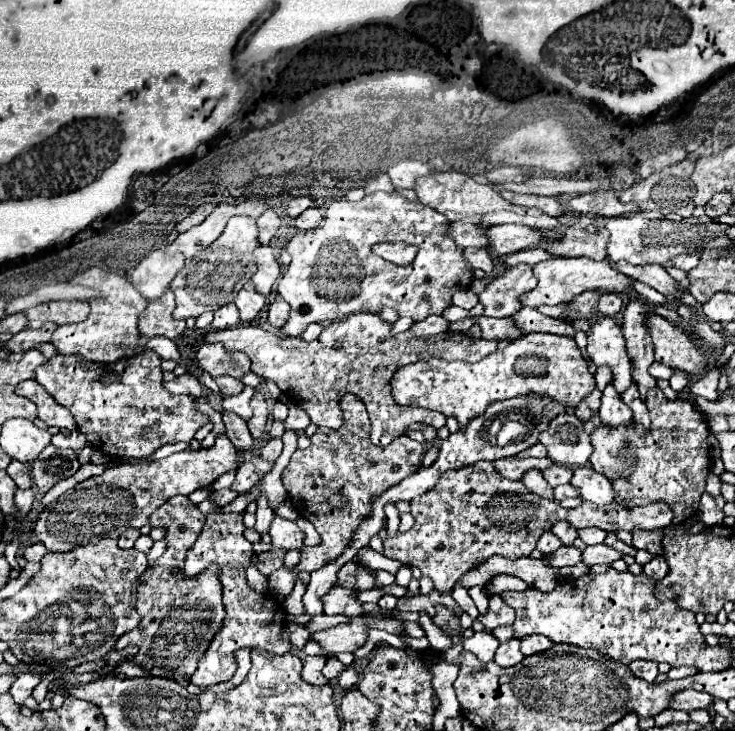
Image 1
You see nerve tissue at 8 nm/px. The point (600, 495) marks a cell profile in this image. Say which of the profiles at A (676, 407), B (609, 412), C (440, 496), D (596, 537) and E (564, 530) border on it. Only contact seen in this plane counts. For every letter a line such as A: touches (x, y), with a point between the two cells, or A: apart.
A: touches (607, 478)
B: apart
C: touches (600, 505)
D: apart
E: apart

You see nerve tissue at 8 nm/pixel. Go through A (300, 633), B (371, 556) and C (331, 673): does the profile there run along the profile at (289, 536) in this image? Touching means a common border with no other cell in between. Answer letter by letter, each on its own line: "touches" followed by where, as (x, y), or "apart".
A: apart
B: apart
C: apart

